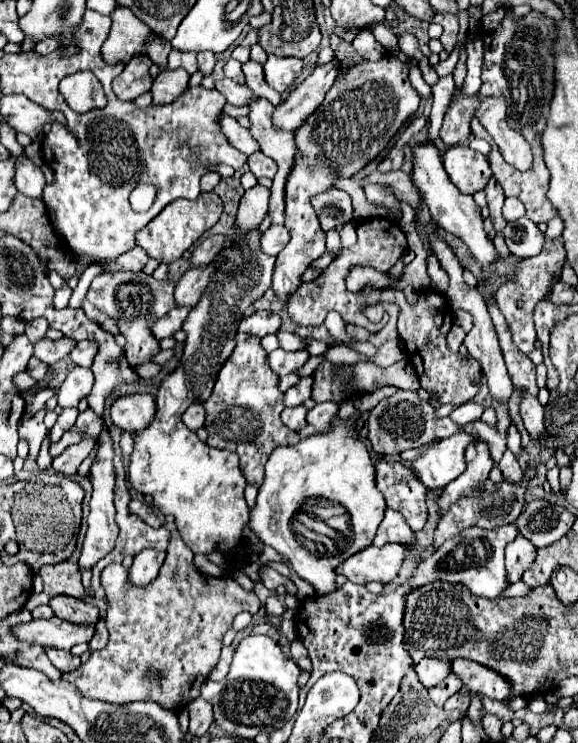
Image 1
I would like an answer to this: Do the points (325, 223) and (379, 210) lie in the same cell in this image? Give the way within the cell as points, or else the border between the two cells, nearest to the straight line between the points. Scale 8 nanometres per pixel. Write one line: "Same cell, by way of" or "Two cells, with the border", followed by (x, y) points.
Two cells, with the border (333, 188), (345, 191), (350, 196), (353, 207), (354, 220)

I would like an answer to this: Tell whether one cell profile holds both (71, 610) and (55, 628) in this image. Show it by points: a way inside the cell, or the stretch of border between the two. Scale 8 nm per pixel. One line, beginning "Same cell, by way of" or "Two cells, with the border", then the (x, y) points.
Two cells, with the border (55, 616), (57, 618), (63, 619), (65, 622), (75, 623), (77, 624), (77, 626), (93, 626), (93, 624), (96, 624)

